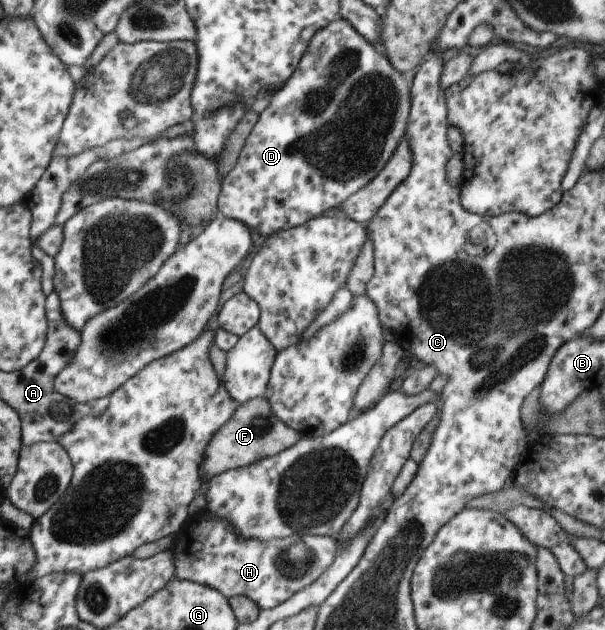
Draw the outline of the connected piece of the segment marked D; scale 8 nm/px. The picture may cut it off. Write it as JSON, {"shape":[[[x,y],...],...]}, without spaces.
{"shape":[[[336,17],[325,28],[318,30],[310,42],[308,49],[303,53],[294,73],[282,84],[271,90],[270,105],[259,115],[250,135],[246,138],[237,164],[223,177],[221,192],[217,199],[217,208],[224,217],[243,221],[252,229],[264,235],[272,236],[273,233],[292,229],[302,225],[308,220],[321,216],[324,211],[338,207],[353,193],[370,183],[384,169],[391,155],[398,149],[399,140],[405,137],[406,122],[410,111],[410,84],[404,80],[403,75],[390,65],[387,56],[381,53],[365,37],[362,37],[346,20]]]}

